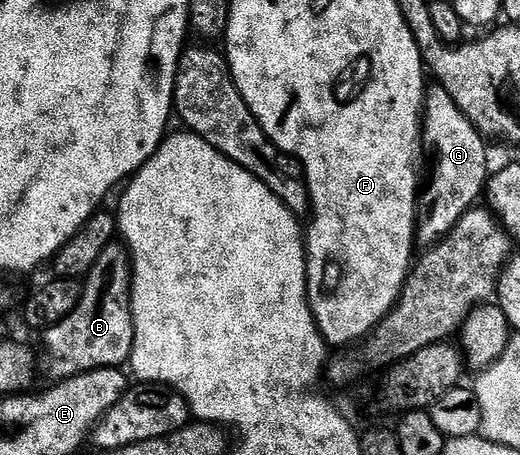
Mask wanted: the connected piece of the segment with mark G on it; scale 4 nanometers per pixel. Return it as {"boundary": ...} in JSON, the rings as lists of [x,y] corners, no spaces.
{"boundary":[[[433,83],[427,89],[424,98],[424,119],[422,121],[422,144],[426,149],[426,160],[432,163],[432,177],[427,177],[426,187],[418,200],[418,211],[416,214],[416,239],[421,245],[431,246],[443,240],[444,235],[462,219],[466,213],[477,207],[476,200],[485,195],[490,179],[490,169],[488,170],[488,148],[485,137],[480,135],[480,131],[469,122],[466,114],[450,98],[447,90],[441,84]]]}

